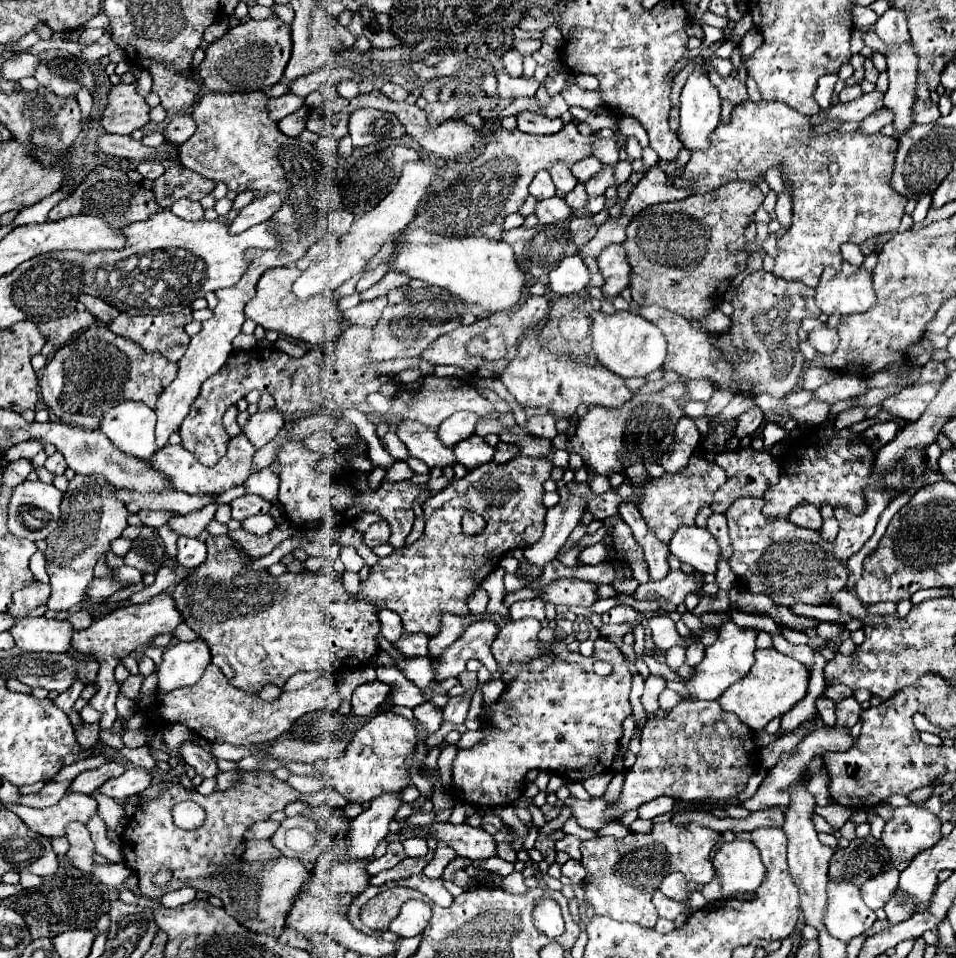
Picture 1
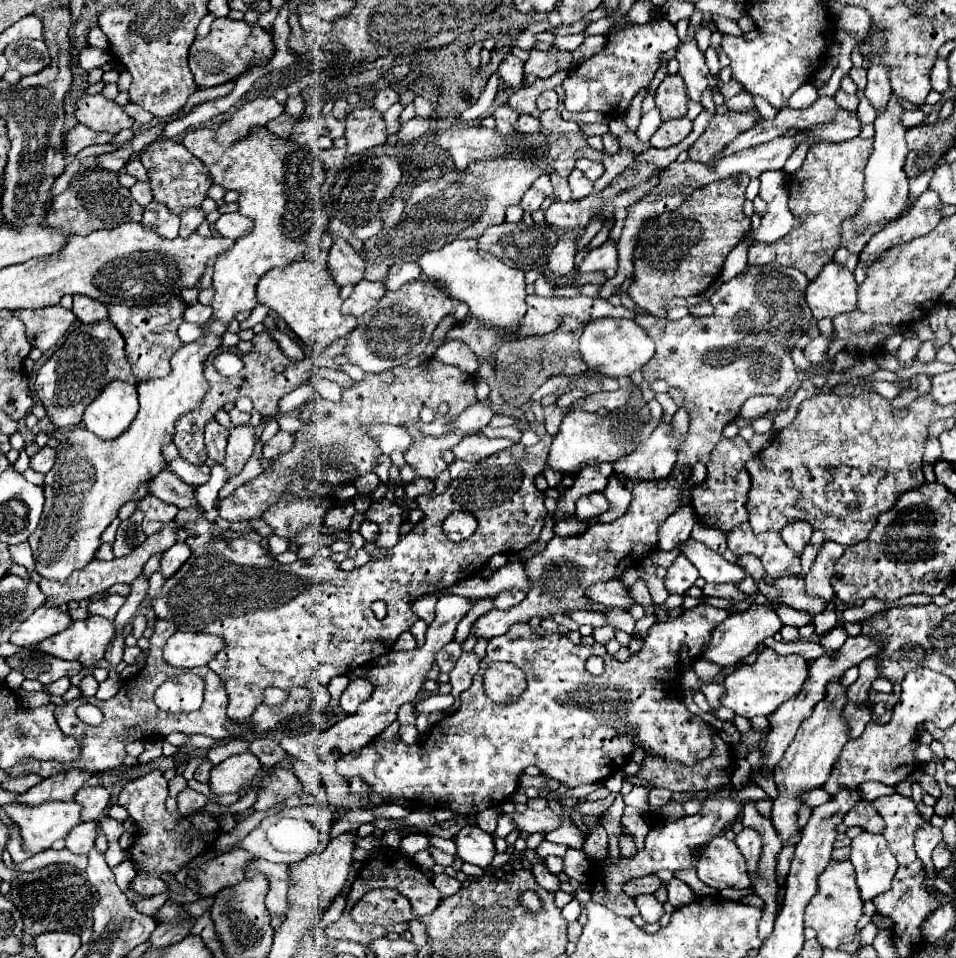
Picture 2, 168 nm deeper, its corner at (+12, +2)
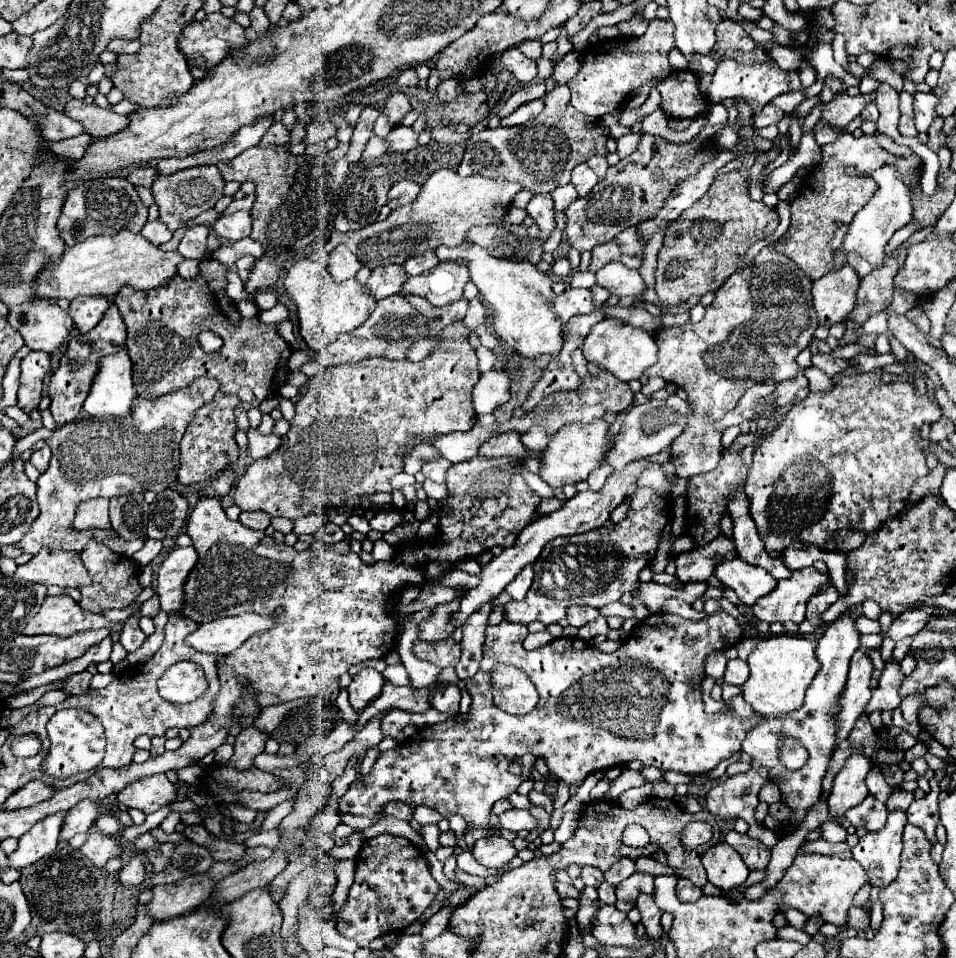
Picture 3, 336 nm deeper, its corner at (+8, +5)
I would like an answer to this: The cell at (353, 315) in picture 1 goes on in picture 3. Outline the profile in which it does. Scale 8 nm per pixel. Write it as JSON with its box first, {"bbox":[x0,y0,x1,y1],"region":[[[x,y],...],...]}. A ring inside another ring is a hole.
{"bbox":[366,266,406,300],"region":[[[382,266],[382,268],[374,268],[366,286],[370,290],[370,294],[374,296],[374,300],[382,300],[388,298],[392,294],[398,294],[402,284],[406,282],[406,272],[402,266]]]}

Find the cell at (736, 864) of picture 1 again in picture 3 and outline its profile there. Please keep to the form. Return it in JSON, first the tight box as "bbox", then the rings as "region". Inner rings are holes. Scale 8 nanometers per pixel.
{"bbox":[702,842,748,890],"region":[[[726,842],[708,848],[702,856],[702,864],[708,872],[708,882],[712,882],[720,890],[738,888],[748,878],[748,868],[742,856]]]}

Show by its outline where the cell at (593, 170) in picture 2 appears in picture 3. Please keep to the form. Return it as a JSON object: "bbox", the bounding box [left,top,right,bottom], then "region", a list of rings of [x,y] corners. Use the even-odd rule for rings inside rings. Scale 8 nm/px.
{"bbox":[586,154,608,178],"region":[[[598,154],[590,156],[586,164],[588,164],[600,178],[602,178],[602,176],[606,174],[606,170],[608,170],[608,162],[606,162],[606,158],[604,158],[604,156],[598,156]]]}

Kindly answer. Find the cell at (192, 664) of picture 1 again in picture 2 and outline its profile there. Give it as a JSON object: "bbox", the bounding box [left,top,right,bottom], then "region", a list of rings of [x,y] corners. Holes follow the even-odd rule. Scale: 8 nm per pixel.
{"bbox":[164,631,224,669],"region":[[[178,631],[168,639],[164,657],[170,665],[192,669],[198,665],[208,665],[214,655],[222,649],[224,639],[208,633],[184,633]]]}

